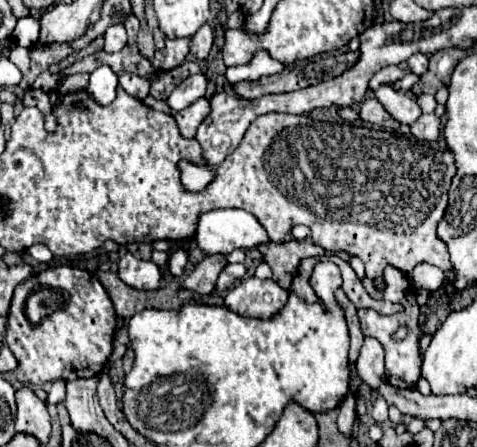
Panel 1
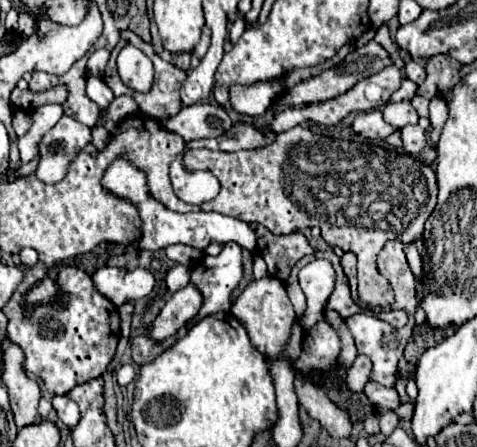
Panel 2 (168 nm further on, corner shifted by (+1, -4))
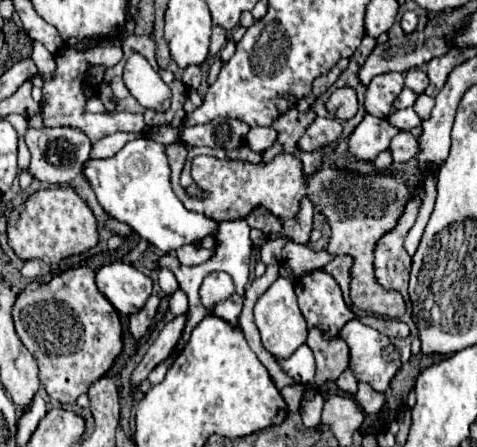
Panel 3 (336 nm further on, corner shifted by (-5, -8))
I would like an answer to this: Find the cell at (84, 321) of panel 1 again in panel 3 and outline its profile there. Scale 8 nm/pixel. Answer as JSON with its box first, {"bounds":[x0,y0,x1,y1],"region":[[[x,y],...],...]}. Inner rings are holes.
{"bounds":[12,266,122,406],"region":[[[88,266],[68,268],[46,284],[30,282],[18,294],[12,316],[16,334],[38,362],[42,386],[62,406],[74,404],[80,394],[88,392],[122,352],[118,312],[96,288],[94,270]]]}

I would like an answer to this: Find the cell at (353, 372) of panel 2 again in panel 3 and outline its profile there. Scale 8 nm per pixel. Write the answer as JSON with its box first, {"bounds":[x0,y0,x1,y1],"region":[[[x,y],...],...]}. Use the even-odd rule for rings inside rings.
{"bounds":[336,370,358,394],"region":[[[344,370],[344,372],[342,372],[342,376],[338,376],[336,386],[338,386],[340,390],[344,390],[346,394],[354,394],[354,392],[356,392],[358,382],[356,382],[356,378],[354,378],[352,370]]]}

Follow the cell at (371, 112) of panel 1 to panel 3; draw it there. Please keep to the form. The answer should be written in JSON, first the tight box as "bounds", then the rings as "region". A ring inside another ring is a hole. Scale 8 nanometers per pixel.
{"bounds":[348,114,400,160],"region":[[[366,114],[364,120],[356,126],[348,140],[348,152],[356,160],[374,160],[382,150],[388,148],[390,140],[400,130],[394,128],[386,118],[376,118],[372,114]]]}

